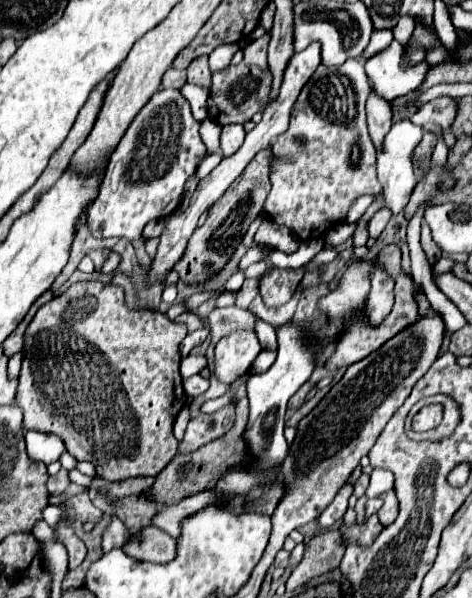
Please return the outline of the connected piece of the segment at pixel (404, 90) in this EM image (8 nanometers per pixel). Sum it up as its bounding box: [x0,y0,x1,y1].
[365,41,428,103]

